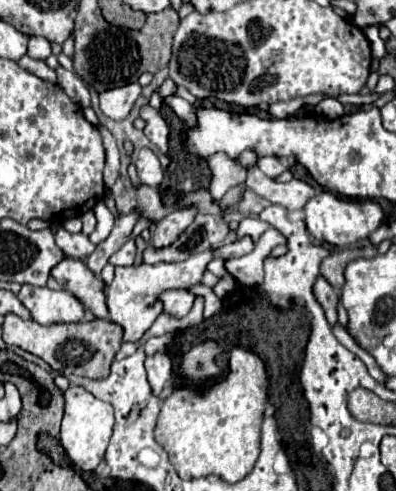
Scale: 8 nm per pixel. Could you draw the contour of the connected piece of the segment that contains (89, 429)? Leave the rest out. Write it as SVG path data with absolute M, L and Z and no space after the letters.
M69 385L65 391L65 417L61 425L61 445L67 457L83 471L93 471L99 461L105 457L105 449L109 445L113 433L113 407L97 397L93 397L87 389L79 385Z

